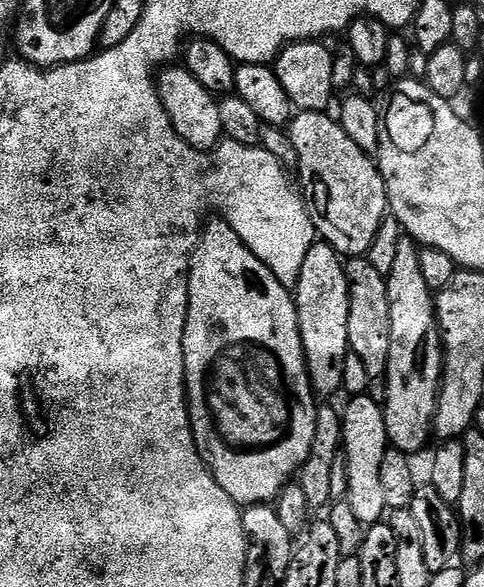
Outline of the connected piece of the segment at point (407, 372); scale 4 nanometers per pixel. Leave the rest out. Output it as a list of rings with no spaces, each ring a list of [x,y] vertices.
[[[401,239],[395,242],[395,253],[393,255],[393,263],[390,269],[386,272],[386,289],[388,285],[388,317],[386,313],[386,321],[392,324],[392,333],[387,334],[386,337],[386,365],[388,361],[388,390],[382,396],[382,408],[384,411],[384,422],[386,423],[386,431],[388,432],[388,440],[391,448],[399,449],[401,454],[409,455],[408,453],[416,453],[428,441],[428,433],[433,432],[434,418],[436,415],[436,402],[438,394],[442,388],[442,344],[440,330],[438,328],[436,311],[434,308],[434,293],[428,288],[426,279],[423,278],[422,267],[420,266],[420,253],[418,252],[417,242],[411,239]]]

